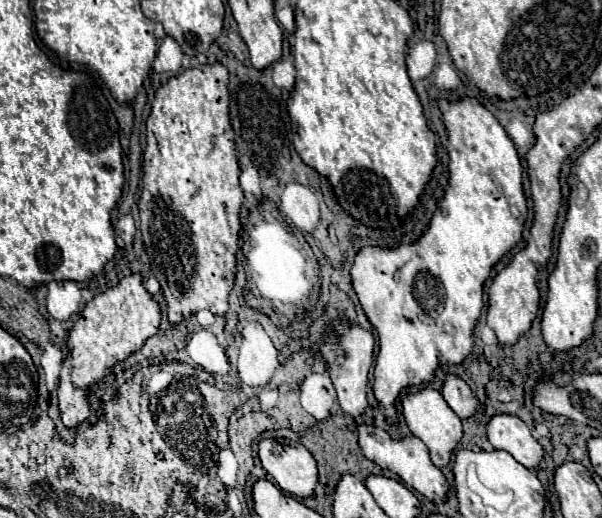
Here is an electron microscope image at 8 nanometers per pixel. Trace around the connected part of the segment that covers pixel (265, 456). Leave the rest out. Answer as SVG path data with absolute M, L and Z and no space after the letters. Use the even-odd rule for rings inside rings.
M262 439L258 449L264 469L274 477L284 493L294 497L310 497L318 481L316 461L302 443L280 443L276 439Z

